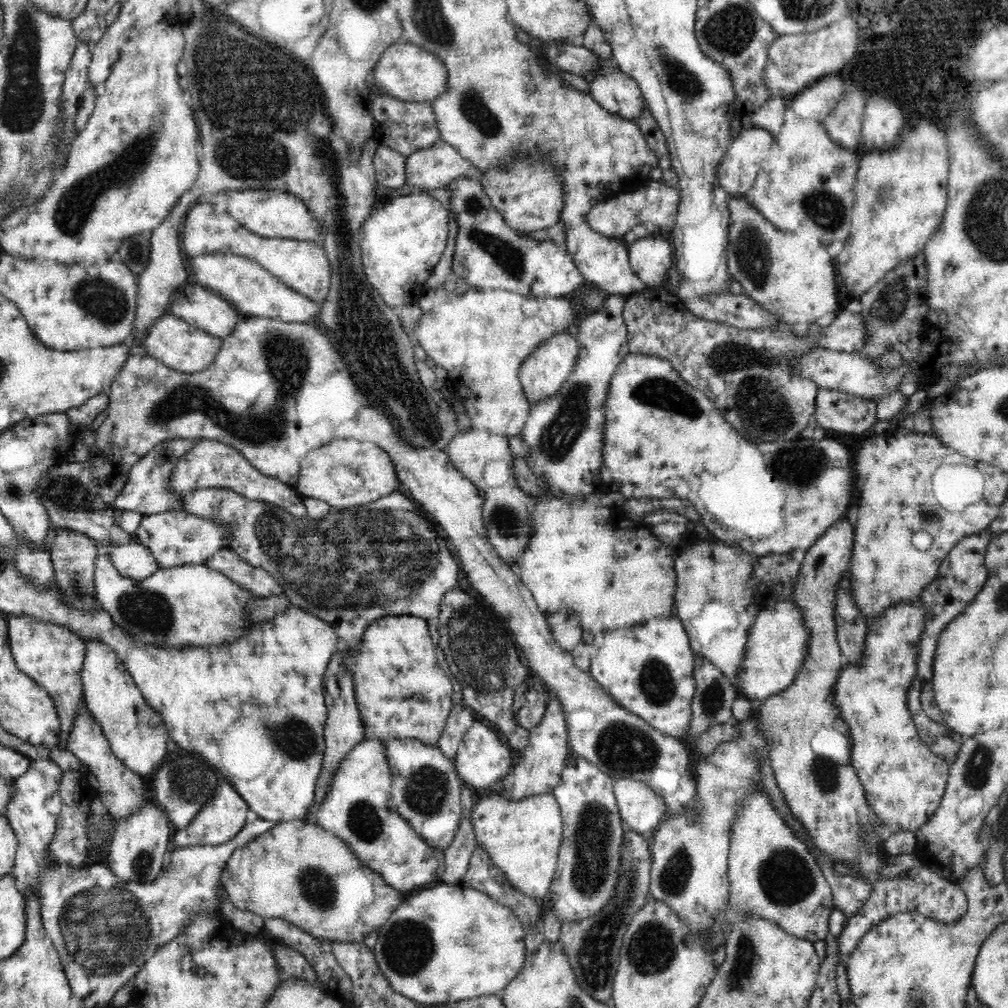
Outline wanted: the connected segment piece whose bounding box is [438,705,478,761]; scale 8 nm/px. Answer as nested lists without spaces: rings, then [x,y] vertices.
[[[466,705],[452,706],[447,726],[442,737],[438,739],[438,746],[451,761],[454,761],[462,739],[464,739],[466,732],[475,724],[477,719],[476,714],[470,707]]]

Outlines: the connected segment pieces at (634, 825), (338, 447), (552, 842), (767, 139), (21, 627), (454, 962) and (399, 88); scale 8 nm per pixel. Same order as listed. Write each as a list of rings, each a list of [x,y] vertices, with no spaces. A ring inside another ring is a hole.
[[[620,778],[613,788],[625,827],[650,840],[668,815],[665,801],[642,781]]]
[[[350,437],[327,440],[320,448],[312,449],[301,462],[296,487],[302,497],[317,498],[334,508],[348,508],[356,504],[368,504],[388,496],[397,490],[398,483],[399,477],[395,466],[384,450],[380,450],[372,442],[358,442]],[[336,466],[348,466],[352,474],[360,476],[362,486],[356,488],[354,494],[346,494],[336,486],[336,480],[334,480]]]
[[[478,791],[472,807],[471,823],[477,846],[481,846],[492,862],[508,877],[520,892],[528,897],[546,899],[555,875],[559,848],[563,837],[561,808],[552,793],[536,794],[522,800],[509,800],[502,792]]]
[[[754,126],[744,128],[732,141],[717,166],[718,181],[729,197],[745,197],[752,190],[773,142],[770,131]]]
[[[7,614],[9,645],[18,669],[40,684],[55,701],[60,715],[61,739],[59,748],[67,745],[68,734],[74,728],[74,718],[80,705],[86,704],[82,668],[84,668],[85,642],[68,627],[40,621],[30,616]]]
[[[440,882],[398,906],[378,929],[373,951],[396,992],[418,1004],[442,1005],[502,992],[524,966],[525,937],[512,909],[479,890]]]
[[[394,43],[381,54],[372,70],[371,80],[382,94],[401,101],[432,104],[436,98],[440,98],[446,92],[448,78],[446,65],[442,60],[438,60],[434,53],[412,43]]]

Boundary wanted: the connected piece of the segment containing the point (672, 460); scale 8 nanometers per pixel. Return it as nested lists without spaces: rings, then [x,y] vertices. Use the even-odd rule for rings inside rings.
[[[630,353],[618,365],[609,386],[600,480],[610,492],[621,492],[626,499],[648,497],[678,501],[687,498],[699,511],[700,521],[714,538],[740,546],[758,559],[766,555],[791,554],[798,548],[807,551],[832,524],[846,516],[854,492],[854,458],[846,446],[846,442],[842,444],[830,438],[800,437],[792,441],[765,442],[760,446],[752,443],[742,438],[716,410],[711,398],[690,386],[669,360]],[[704,472],[712,476],[718,474],[718,480],[716,486],[704,488],[704,494],[700,494],[702,484],[708,484],[700,478]]]

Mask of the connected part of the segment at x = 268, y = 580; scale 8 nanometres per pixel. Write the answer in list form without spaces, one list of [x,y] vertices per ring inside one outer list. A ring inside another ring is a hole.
[[[220,550],[212,554],[205,564],[208,568],[225,574],[256,597],[278,596],[283,593],[282,582],[278,582],[263,568],[254,568],[249,562],[242,561],[234,552]]]

